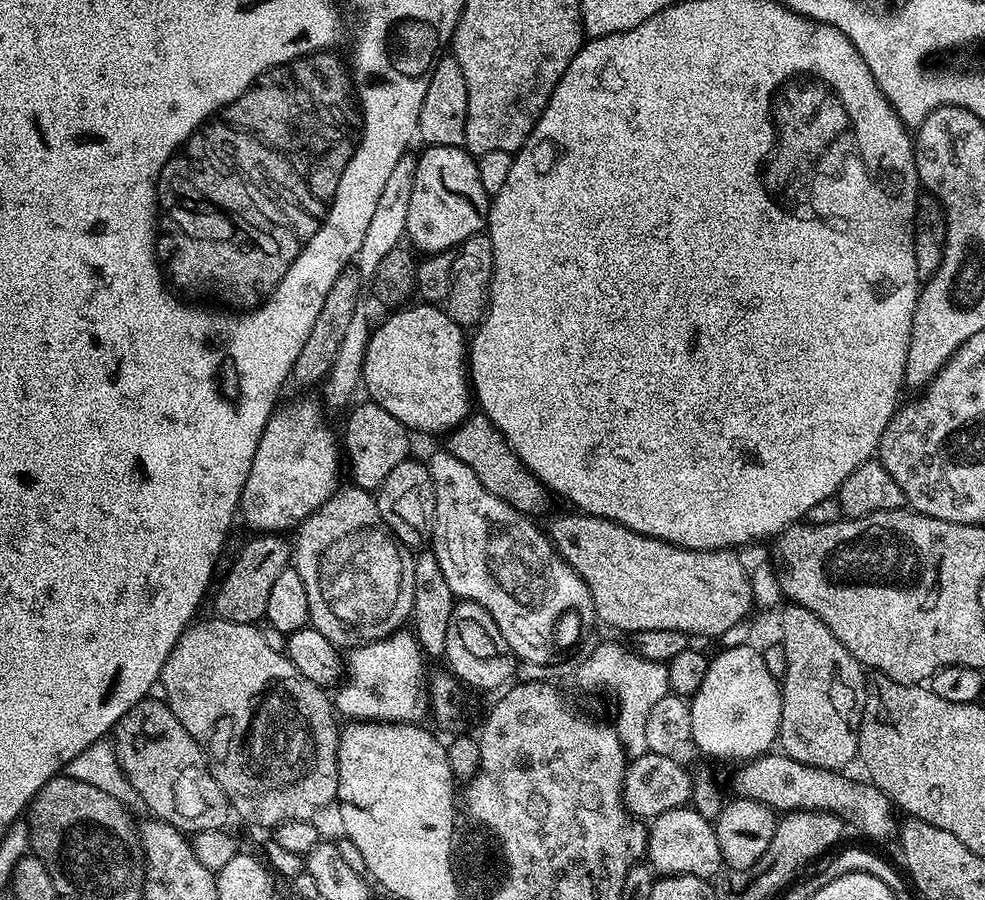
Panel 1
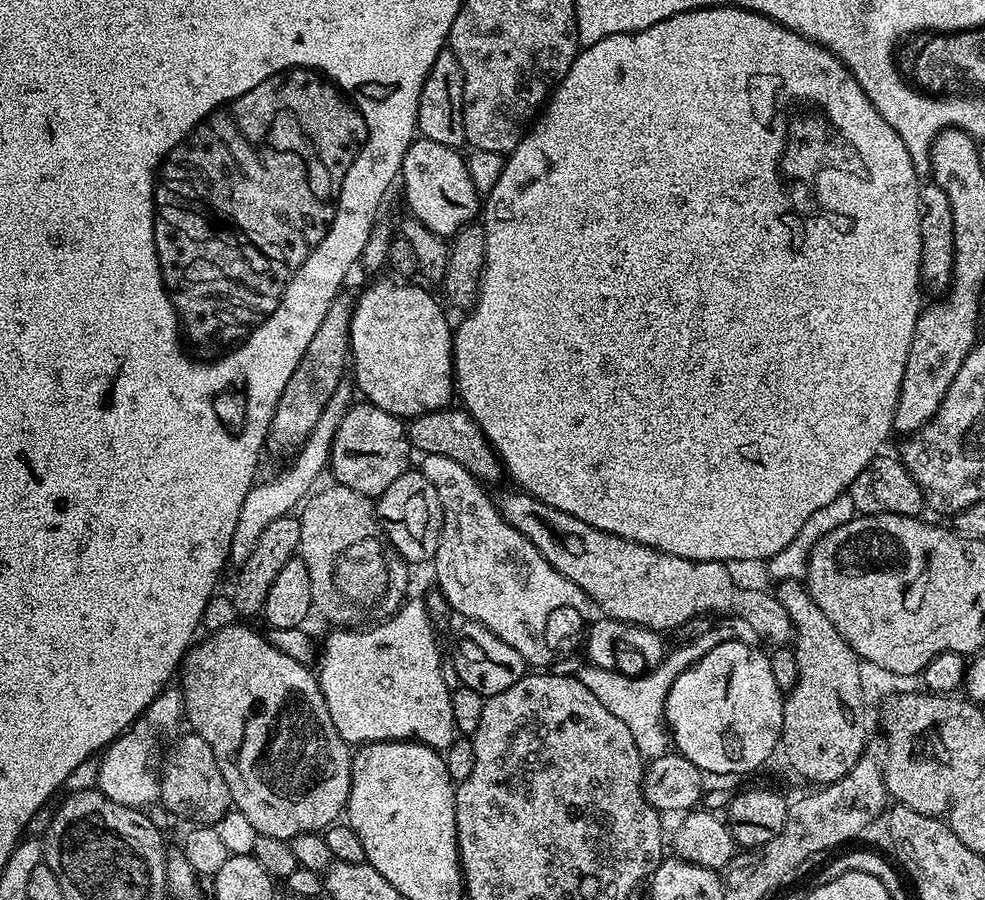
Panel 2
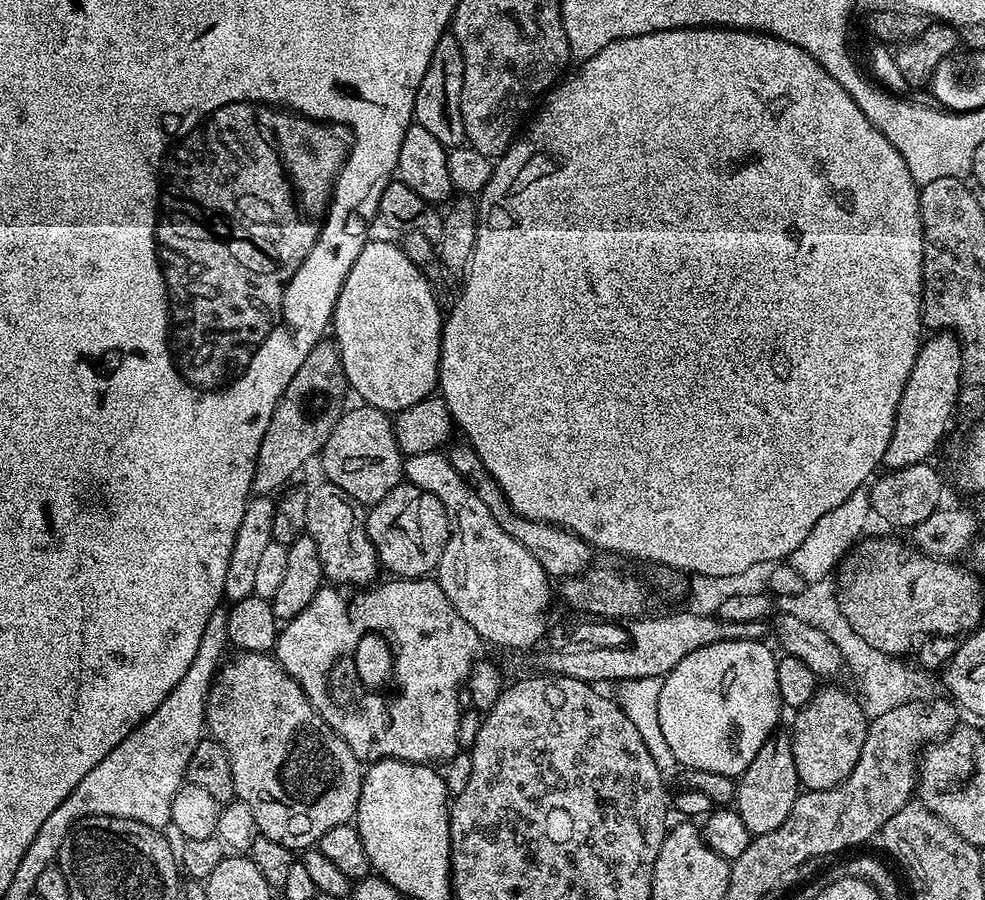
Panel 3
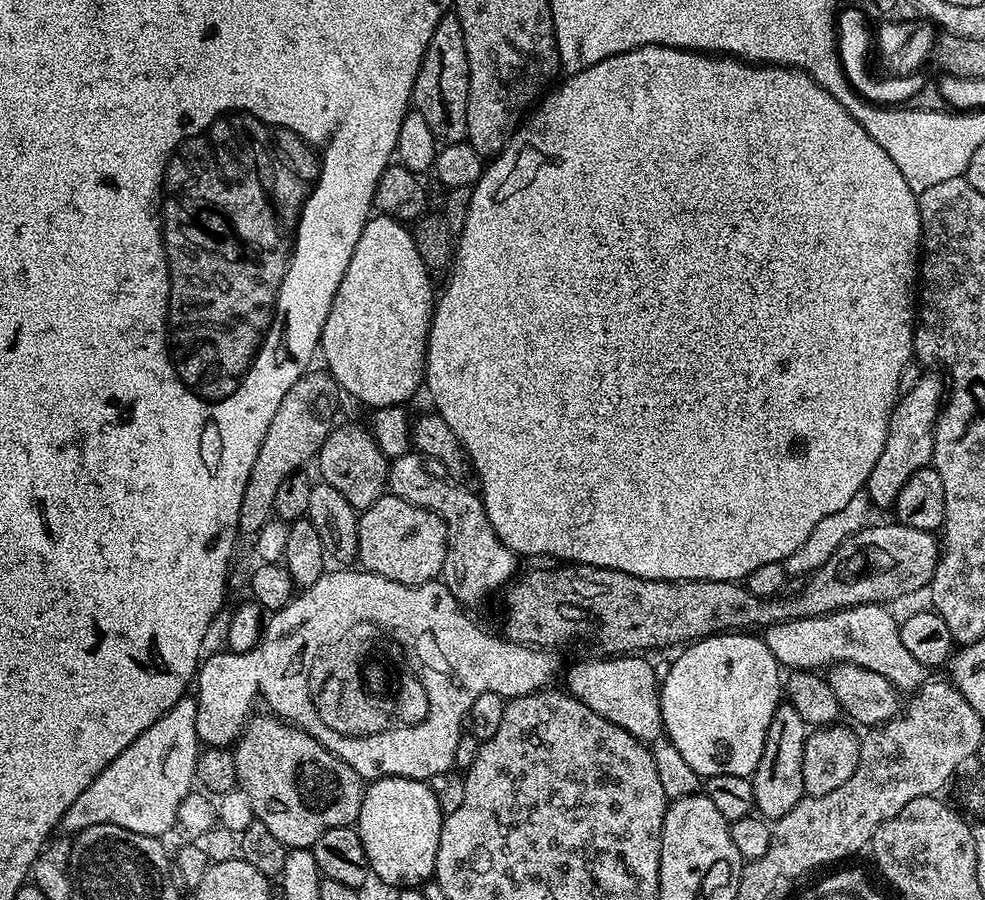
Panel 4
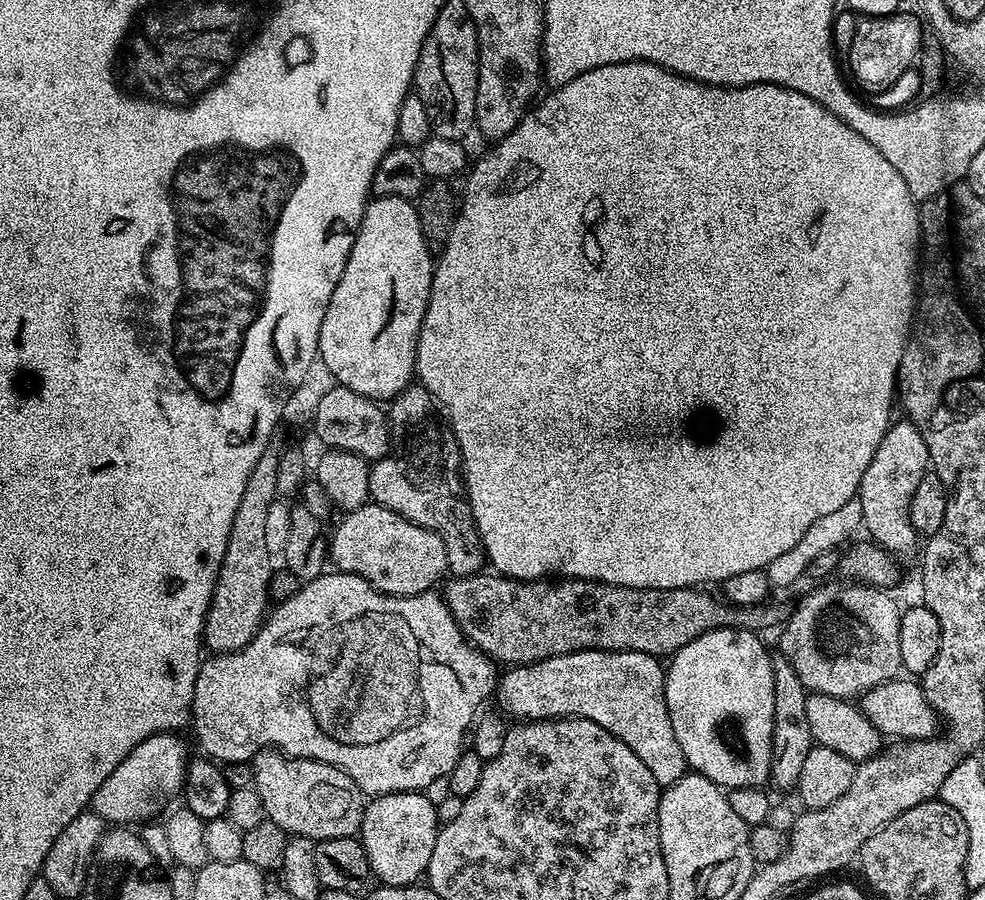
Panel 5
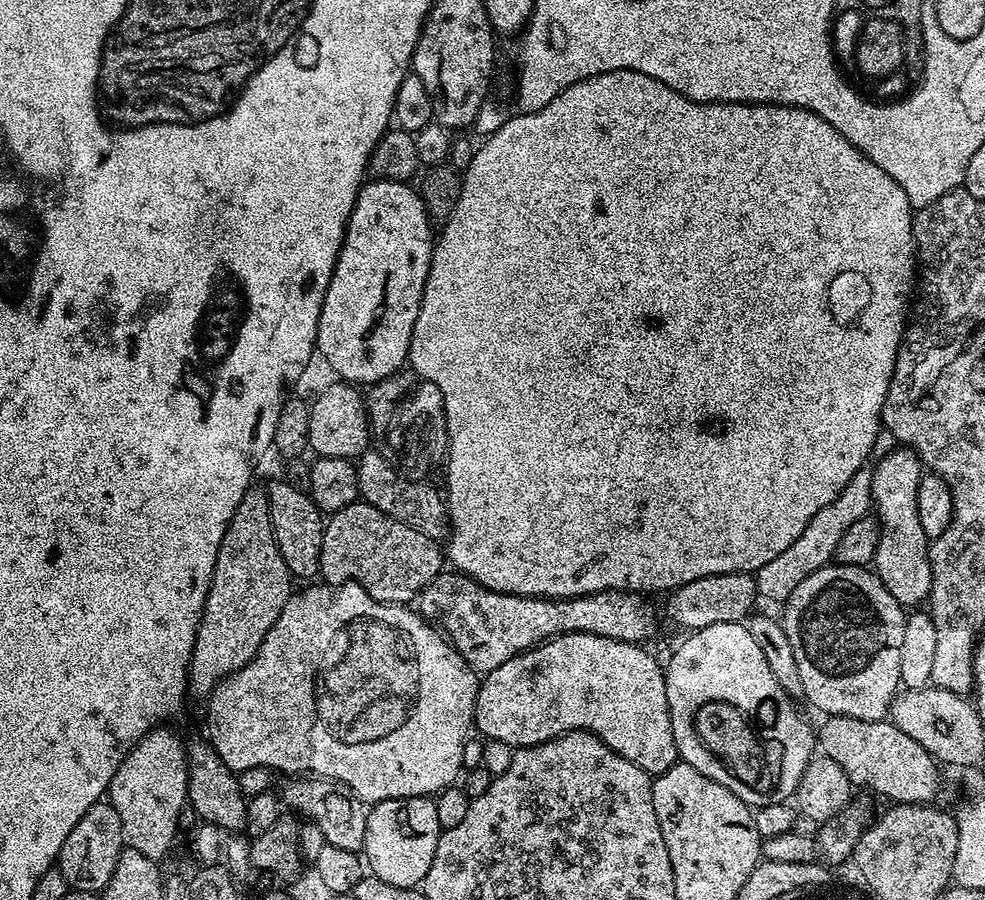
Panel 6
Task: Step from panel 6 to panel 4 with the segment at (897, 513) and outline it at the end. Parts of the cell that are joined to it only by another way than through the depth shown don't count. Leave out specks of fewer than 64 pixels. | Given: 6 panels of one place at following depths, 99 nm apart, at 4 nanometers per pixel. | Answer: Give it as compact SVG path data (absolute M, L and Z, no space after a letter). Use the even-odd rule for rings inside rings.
M932 370L925 376L917 378L914 386L908 389L897 399L892 410L890 422L881 457L874 464L870 472L870 478L865 484L865 493L869 501L876 507L888 509L895 505L898 490L918 470L927 467L933 456L933 430L936 427L936 419L946 392L946 384L943 379L935 376Z

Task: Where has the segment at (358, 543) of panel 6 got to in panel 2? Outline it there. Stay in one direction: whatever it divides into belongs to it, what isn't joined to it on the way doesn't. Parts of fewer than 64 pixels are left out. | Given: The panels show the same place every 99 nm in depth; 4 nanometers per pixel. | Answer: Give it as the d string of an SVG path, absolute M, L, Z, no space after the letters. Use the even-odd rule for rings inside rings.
M409 470L394 478L394 482L390 482L390 486L386 486L384 493L375 501L374 507L388 543L409 565L416 566L423 560L431 561L435 557L444 515L442 502L438 502L438 490L430 486L423 471Z

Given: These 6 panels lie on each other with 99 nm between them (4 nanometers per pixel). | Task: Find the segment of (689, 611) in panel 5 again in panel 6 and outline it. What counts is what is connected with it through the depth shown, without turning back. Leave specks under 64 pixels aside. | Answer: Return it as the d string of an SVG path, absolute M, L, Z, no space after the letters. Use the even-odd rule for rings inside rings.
M441 570L426 585L414 601L414 607L429 624L435 626L446 637L449 644L458 650L458 654L476 669L477 673L487 674L498 670L502 662L510 662L520 652L543 644L545 640L570 634L585 632L602 638L614 638L618 642L643 645L656 632L656 612L647 604L645 597L638 592L622 590L602 590L585 596L571 596L565 600L549 600L538 596L515 596L502 594L471 580L463 572Z

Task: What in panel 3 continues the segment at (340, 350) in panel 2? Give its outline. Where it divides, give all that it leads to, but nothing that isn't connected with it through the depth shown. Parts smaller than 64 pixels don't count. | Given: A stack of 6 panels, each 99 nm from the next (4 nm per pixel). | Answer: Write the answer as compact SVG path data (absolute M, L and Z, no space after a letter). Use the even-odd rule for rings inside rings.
M335 339L319 340L314 350L306 354L306 362L298 366L298 374L290 378L290 386L286 386L270 418L270 426L266 426L266 434L262 434L262 446L258 446L252 479L253 493L266 497L279 493L307 460L315 461L319 457L326 438L330 438L330 430L334 430L338 418L346 411L344 395L349 395L349 392L340 348Z

